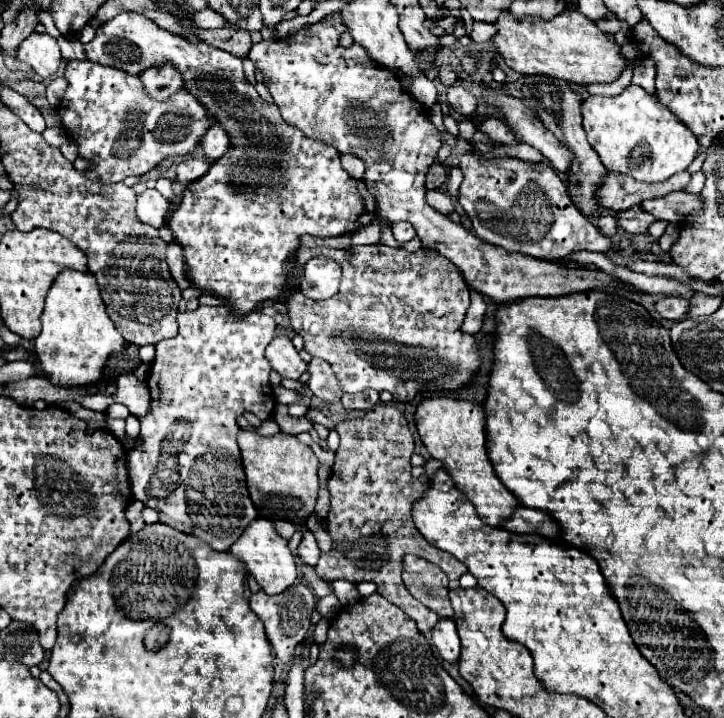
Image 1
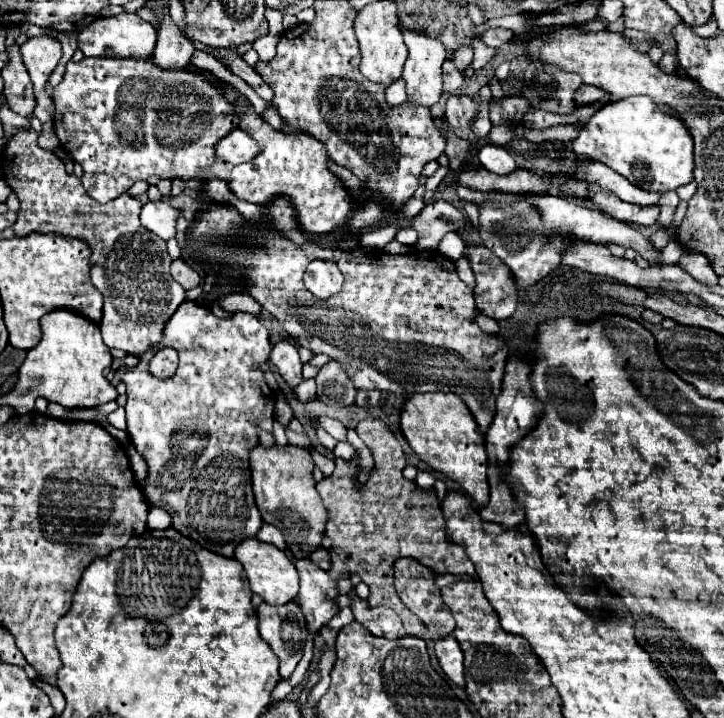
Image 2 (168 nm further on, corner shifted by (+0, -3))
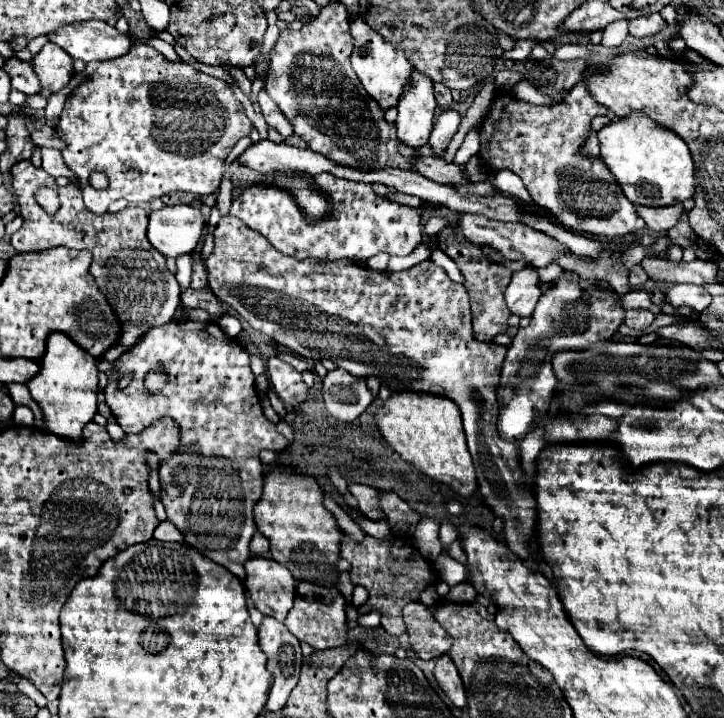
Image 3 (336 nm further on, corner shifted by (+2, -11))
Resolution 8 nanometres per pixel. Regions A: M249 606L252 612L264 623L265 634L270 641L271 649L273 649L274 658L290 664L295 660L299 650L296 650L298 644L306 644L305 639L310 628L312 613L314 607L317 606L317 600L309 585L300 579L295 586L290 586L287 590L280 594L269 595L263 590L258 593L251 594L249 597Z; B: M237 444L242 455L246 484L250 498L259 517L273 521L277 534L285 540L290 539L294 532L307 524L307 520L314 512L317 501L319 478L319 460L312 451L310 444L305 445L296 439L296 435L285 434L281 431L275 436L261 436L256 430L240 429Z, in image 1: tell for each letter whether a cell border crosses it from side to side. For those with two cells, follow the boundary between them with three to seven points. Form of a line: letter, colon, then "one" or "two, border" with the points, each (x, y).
A: one
B: two, border (273, 521), (275, 519), (285, 519), (291, 521), (298, 529)

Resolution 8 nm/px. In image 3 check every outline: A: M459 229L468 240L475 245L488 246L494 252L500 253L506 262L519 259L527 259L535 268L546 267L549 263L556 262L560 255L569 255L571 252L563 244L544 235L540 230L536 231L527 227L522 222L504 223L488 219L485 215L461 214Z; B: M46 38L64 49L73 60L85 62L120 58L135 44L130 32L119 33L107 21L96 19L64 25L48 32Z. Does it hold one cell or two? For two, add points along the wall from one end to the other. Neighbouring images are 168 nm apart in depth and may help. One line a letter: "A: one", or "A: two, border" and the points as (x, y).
A: one
B: one

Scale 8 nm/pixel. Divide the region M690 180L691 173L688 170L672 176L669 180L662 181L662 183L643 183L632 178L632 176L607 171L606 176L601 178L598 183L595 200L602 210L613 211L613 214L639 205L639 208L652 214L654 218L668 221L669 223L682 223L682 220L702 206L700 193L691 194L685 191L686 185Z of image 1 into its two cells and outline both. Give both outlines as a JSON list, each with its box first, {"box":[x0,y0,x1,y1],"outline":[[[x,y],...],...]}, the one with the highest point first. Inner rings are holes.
[{"box":[595,170,691,214],"outline":[[[688,170],[662,183],[643,183],[632,176],[607,171],[606,176],[598,183],[595,200],[602,210],[613,211],[613,214],[617,214],[639,205],[642,201],[660,198],[676,191],[685,191],[690,180],[691,173]]]},{"box":[639,191,702,223],"outline":[[[676,191],[660,198],[652,198],[639,203],[639,208],[649,212],[654,218],[669,223],[682,223],[693,211],[702,206],[700,193],[691,194],[686,191]]]}]

